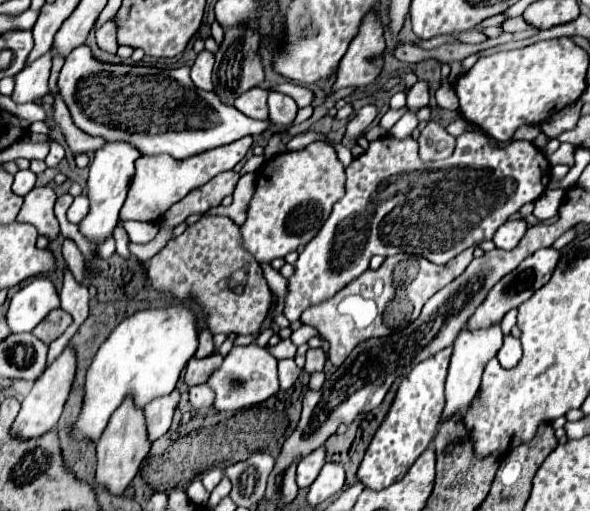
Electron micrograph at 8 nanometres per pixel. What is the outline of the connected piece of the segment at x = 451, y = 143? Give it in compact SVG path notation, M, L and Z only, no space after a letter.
M429 121L419 137L419 157L423 161L447 159L455 149L455 137L451 137L439 121Z

